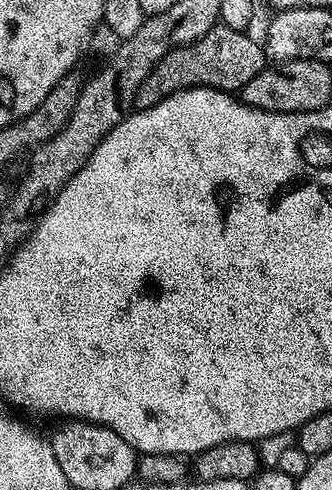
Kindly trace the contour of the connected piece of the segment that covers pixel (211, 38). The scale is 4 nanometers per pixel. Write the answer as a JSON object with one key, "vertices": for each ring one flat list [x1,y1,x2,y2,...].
{"vertices":[[215,25,195,43,185,47,175,47,154,67,158,71,158,79,154,79,154,83,158,83,158,91,168,91,174,95,177,91,185,90,182,83,191,83,193,87,210,87,213,91,241,92,242,87,248,85,248,81,252,81,252,77,256,77,256,73,260,73,268,63,263,44,259,40,257,43,256,40,249,39,248,36,246,31,233,31,231,27]]}

